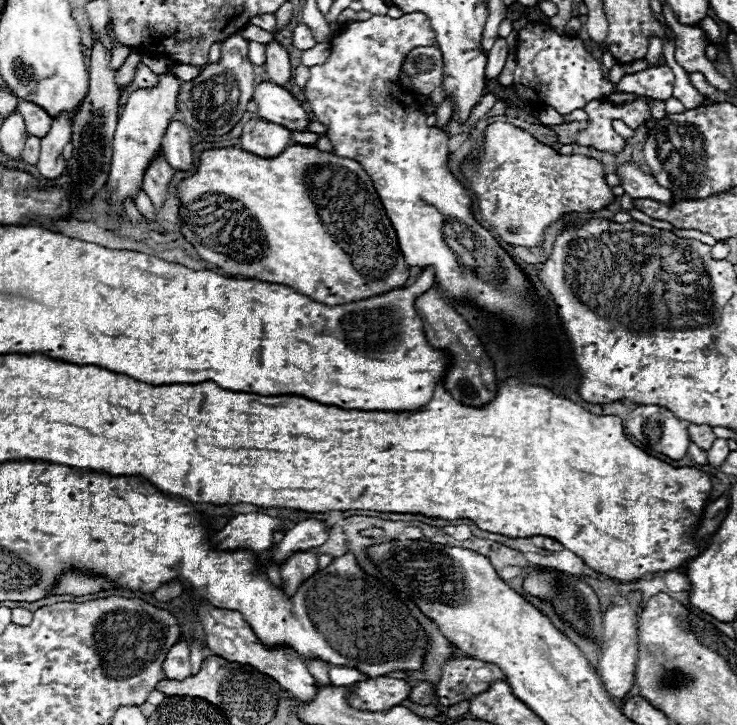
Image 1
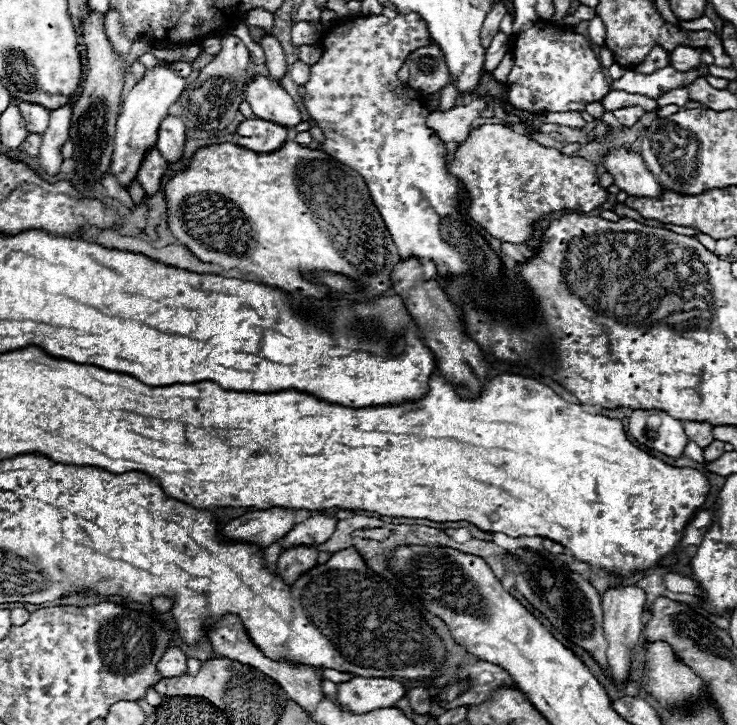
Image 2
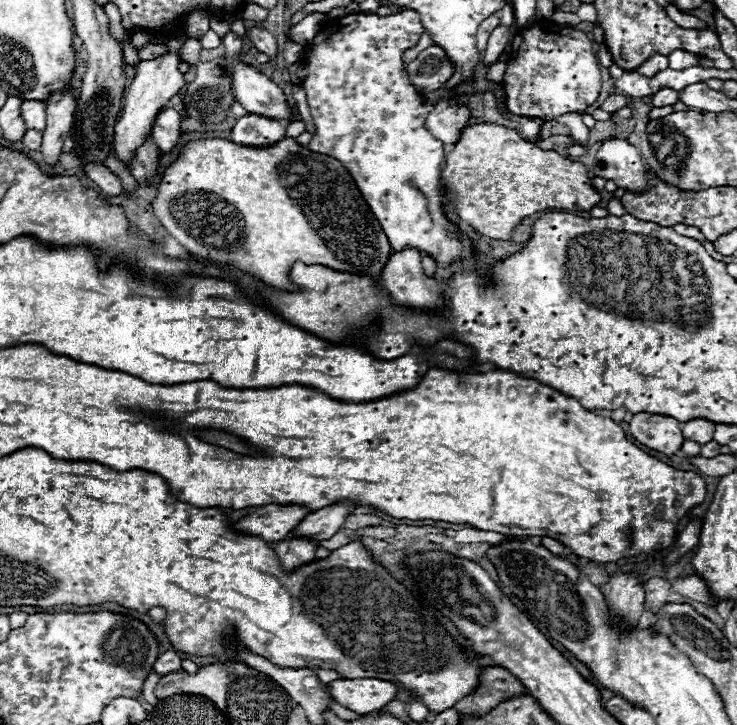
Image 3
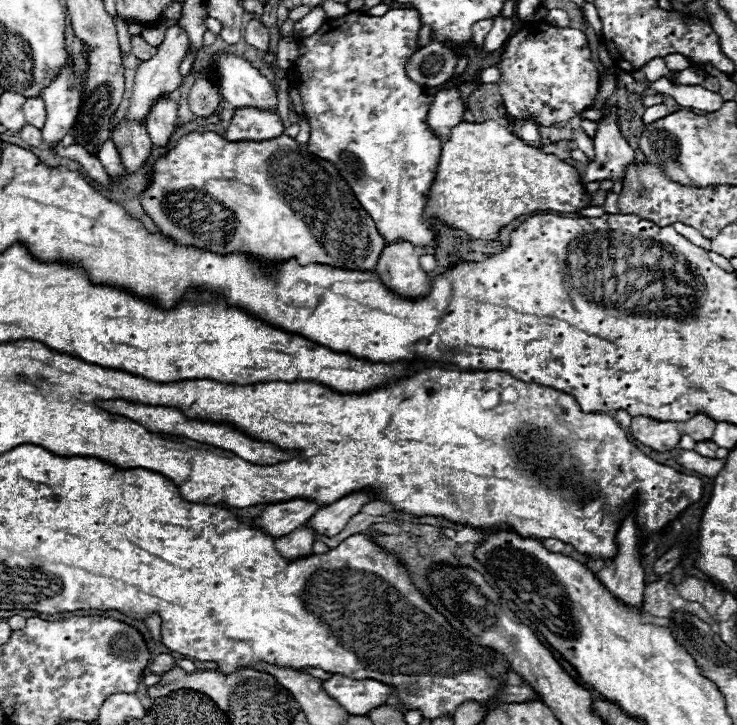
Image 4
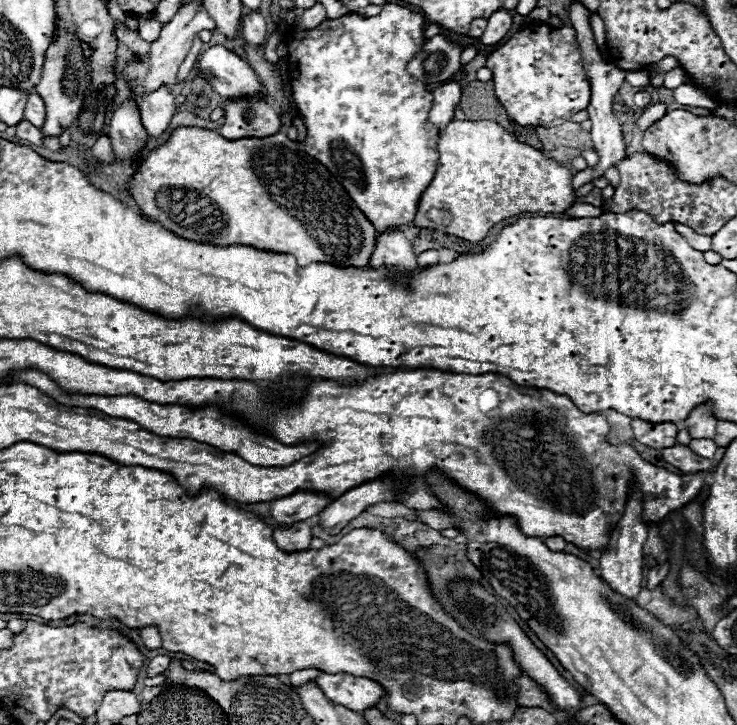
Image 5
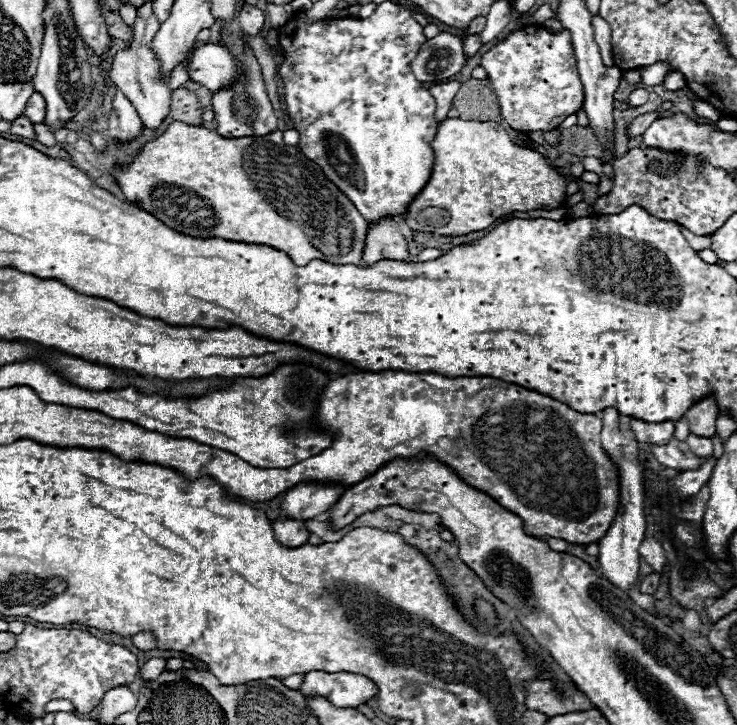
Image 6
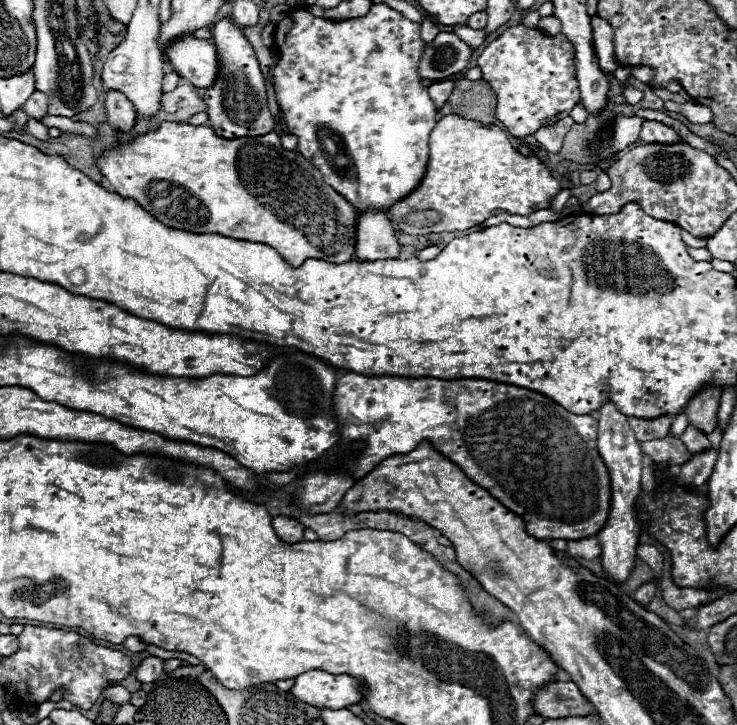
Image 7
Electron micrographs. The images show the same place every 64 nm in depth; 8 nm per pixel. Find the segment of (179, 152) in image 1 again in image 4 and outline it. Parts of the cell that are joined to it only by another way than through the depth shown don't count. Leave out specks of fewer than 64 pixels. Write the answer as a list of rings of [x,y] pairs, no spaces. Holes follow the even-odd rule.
[[[160,96],[152,102],[152,106],[144,118],[144,126],[156,146],[168,144],[168,138],[174,132],[174,126],[178,122],[176,108],[178,108],[178,104],[170,96]]]

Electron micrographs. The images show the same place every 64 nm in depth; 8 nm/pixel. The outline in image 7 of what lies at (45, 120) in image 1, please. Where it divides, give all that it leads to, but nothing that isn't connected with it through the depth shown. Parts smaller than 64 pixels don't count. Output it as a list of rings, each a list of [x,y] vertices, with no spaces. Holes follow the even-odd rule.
[[[36,90],[26,102],[24,102],[24,108],[22,108],[30,118],[38,120],[42,116],[48,114],[48,96],[40,90]]]

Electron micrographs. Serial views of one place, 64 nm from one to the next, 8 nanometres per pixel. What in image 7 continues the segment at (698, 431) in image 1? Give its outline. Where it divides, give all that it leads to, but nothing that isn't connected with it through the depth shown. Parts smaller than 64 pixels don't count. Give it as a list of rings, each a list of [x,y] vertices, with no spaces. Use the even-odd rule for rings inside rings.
[[[706,384],[684,408],[688,422],[710,434],[716,428],[720,406],[720,388],[714,384]]]

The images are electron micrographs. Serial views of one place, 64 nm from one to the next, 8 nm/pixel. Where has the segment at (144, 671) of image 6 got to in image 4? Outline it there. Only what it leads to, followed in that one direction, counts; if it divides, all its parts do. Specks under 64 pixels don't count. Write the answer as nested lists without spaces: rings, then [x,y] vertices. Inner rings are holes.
[[[160,654],[160,656],[156,656],[150,664],[148,664],[148,670],[152,672],[152,674],[158,674],[158,676],[162,676],[162,674],[166,674],[172,666],[174,666],[174,658],[170,656],[170,654]]]

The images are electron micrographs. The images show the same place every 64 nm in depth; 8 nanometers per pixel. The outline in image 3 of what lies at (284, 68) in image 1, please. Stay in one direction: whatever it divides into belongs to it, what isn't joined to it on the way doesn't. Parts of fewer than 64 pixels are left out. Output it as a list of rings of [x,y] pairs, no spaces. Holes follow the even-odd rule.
[[[252,26],[248,30],[248,40],[252,42],[252,46],[264,54],[268,54],[272,60],[276,58],[276,40],[274,36],[266,30],[266,28],[260,28],[260,26]]]

